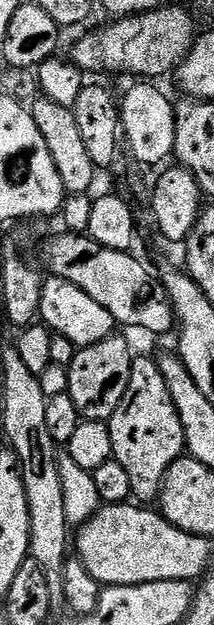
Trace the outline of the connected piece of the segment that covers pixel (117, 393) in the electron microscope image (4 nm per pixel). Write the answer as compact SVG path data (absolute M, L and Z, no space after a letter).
M120 335L106 337L101 343L93 343L84 349L76 348L75 358L67 368L69 387L67 392L84 421L111 420L113 411L121 407L125 391L129 391L129 371L133 360L131 345Z

